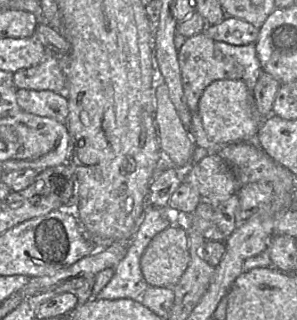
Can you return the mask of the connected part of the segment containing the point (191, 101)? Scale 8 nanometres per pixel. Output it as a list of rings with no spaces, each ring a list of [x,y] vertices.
[[[203,32],[187,38],[178,50],[184,96],[189,109],[198,111],[198,104],[205,88],[213,81],[221,79],[241,79],[244,69],[233,57],[224,56],[215,49],[215,41]]]

